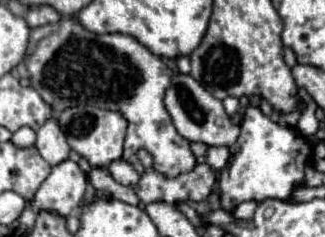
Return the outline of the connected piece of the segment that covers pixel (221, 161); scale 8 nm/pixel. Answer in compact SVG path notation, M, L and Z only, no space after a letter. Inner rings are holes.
M225 146L209 148L209 152L207 152L207 164L209 164L209 166L213 166L213 170L215 170L215 172L219 172L221 168L225 168L225 166L227 166L229 156L231 156L231 152L229 152L229 148L225 148Z

